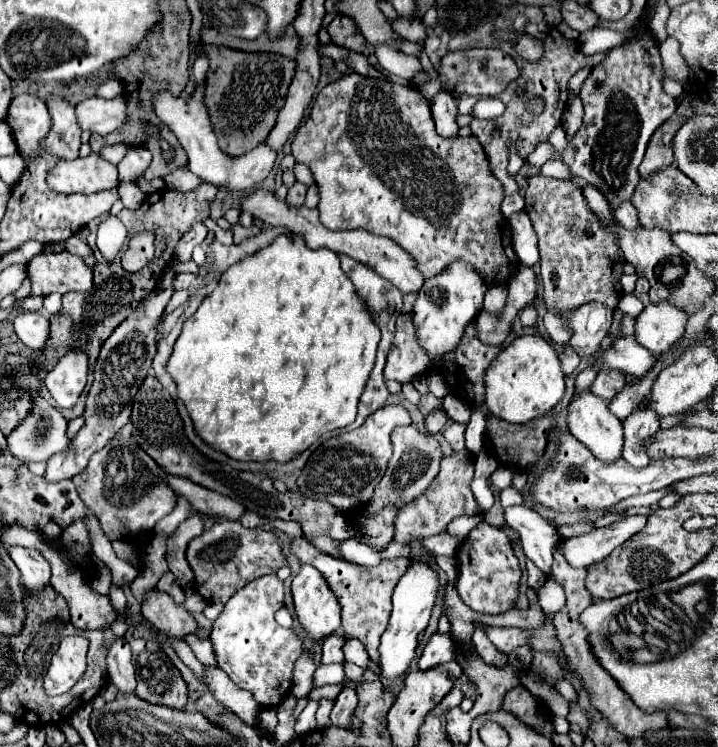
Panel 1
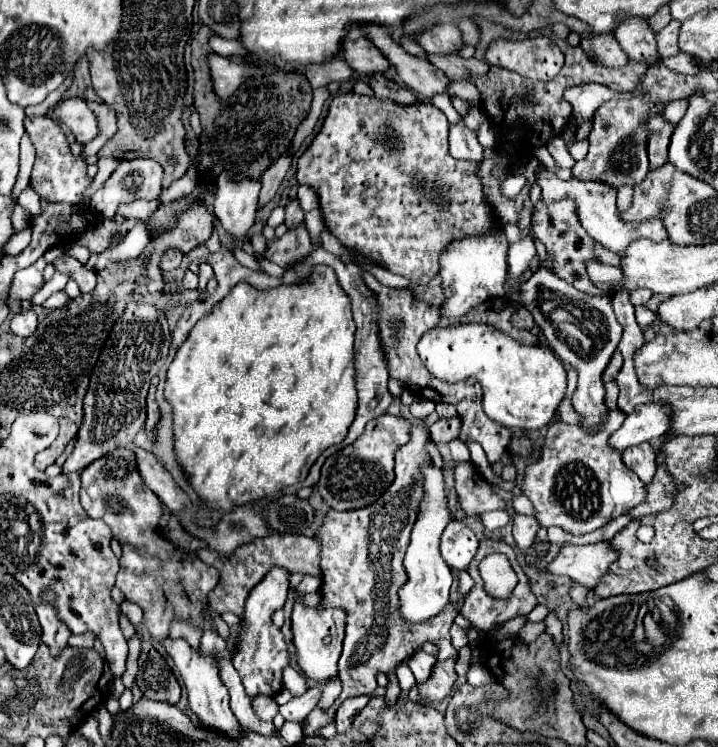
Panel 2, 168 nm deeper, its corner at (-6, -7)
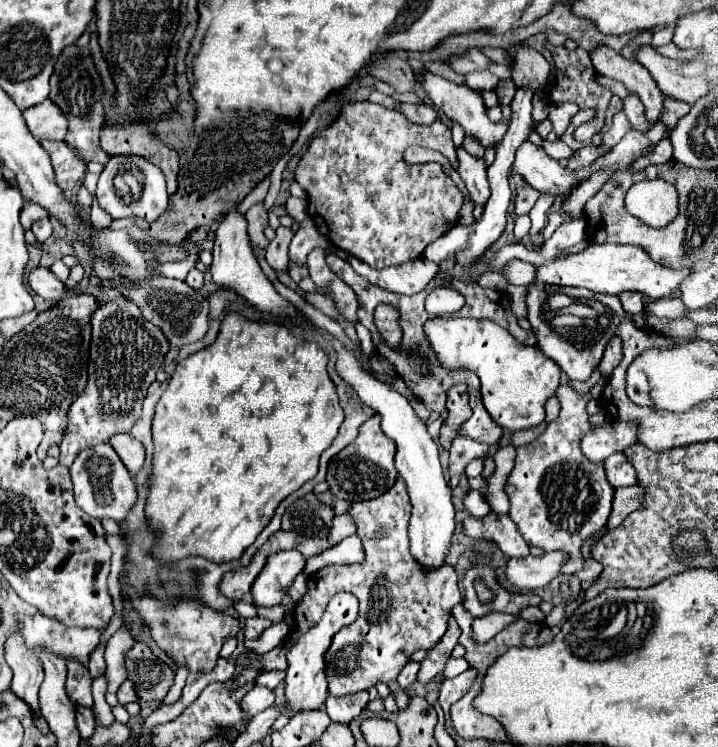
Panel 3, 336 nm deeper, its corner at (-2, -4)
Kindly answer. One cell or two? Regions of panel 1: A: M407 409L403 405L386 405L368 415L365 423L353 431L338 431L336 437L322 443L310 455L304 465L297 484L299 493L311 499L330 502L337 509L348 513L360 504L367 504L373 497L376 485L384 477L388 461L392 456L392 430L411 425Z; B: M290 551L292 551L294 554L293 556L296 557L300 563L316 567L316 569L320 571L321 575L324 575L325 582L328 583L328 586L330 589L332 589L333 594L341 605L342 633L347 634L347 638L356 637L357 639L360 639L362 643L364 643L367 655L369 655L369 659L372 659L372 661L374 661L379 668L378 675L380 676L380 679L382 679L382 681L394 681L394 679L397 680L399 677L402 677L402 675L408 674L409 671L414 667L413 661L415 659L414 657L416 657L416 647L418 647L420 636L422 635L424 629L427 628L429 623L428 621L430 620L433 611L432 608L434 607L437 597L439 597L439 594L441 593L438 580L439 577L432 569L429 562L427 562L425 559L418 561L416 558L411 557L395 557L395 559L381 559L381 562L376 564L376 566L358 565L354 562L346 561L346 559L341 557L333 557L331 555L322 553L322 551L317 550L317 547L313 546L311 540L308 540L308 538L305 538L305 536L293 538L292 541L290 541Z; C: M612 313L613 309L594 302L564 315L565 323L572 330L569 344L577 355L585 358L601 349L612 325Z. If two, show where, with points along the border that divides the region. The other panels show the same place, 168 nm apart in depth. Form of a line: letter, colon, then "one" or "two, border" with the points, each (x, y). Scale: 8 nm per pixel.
A: one
B: two, border (411, 558), (391, 594), (391, 611), (376, 649), (377, 663)
C: one

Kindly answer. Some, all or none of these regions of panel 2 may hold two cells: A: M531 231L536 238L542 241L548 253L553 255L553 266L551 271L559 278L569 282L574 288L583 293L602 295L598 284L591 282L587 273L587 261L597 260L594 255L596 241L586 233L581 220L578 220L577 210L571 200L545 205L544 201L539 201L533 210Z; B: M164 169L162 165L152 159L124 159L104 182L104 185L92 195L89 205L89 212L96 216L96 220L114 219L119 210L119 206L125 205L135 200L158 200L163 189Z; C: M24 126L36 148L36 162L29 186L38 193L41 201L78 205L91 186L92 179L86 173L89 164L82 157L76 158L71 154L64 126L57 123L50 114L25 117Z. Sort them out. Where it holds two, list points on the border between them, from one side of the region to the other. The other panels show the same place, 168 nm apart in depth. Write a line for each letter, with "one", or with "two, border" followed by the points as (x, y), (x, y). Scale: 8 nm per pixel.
A: one
B: one
C: one

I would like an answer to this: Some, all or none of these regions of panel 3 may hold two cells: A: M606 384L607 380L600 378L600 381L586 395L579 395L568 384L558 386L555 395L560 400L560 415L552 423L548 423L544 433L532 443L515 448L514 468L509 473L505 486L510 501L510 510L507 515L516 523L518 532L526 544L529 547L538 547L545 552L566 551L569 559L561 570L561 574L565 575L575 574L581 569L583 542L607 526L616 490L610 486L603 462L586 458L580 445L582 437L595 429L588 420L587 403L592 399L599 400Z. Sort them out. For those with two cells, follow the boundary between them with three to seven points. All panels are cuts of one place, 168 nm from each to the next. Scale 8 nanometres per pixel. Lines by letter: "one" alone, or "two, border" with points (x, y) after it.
A: one

